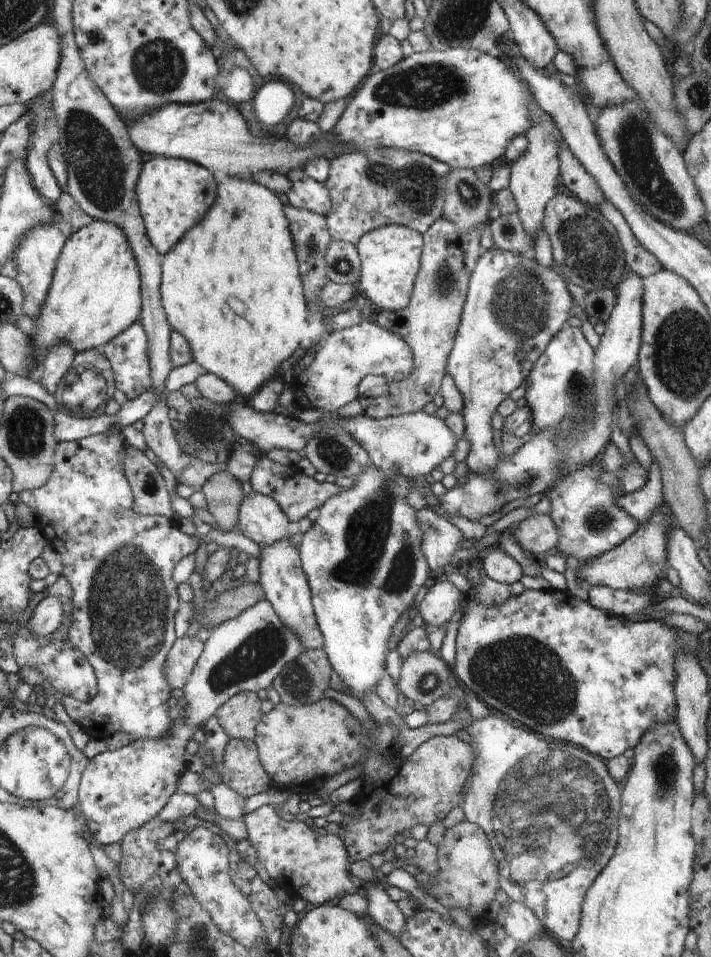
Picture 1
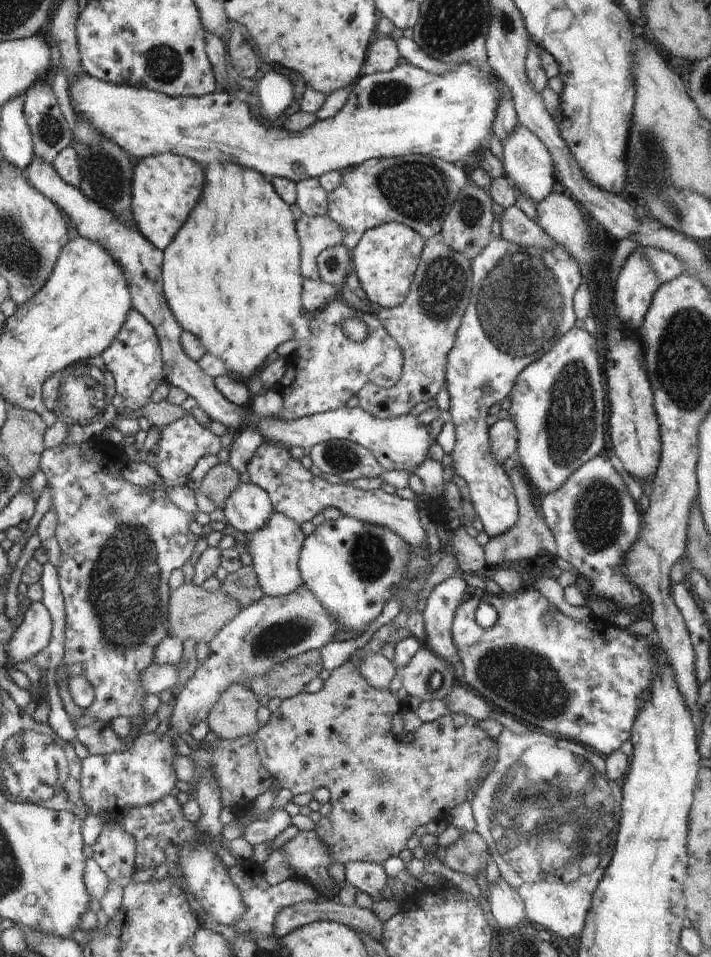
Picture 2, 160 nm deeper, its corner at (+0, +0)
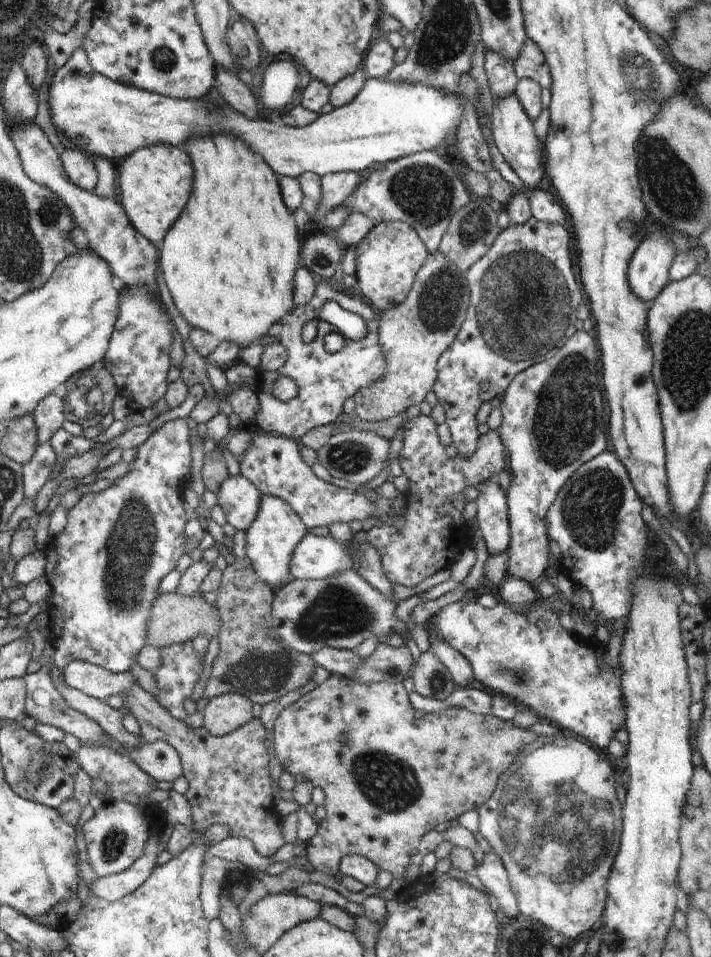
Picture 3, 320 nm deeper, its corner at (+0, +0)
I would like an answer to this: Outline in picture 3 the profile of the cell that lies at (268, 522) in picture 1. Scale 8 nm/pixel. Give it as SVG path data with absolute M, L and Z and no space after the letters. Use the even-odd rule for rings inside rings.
M240 473L228 475L219 484L218 503L226 515L226 520L236 530L247 530L256 518L260 506L261 492Z

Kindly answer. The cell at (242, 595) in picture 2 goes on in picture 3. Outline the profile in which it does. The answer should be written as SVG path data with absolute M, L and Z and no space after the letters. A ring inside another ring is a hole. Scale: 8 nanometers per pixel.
M247 557L240 558L223 570L216 602L221 620L219 652L204 688L203 695L210 700L226 693L236 693L253 704L277 702L288 692L299 690L311 679L317 664L307 654L290 648L282 639L273 638L271 613L274 593L252 568Z

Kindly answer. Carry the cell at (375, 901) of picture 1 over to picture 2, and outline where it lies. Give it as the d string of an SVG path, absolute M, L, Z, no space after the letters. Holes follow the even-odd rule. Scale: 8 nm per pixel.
M350 862L346 866L346 881L353 885L361 893L370 897L374 904L374 910L378 910L375 905L382 902L384 886L387 885L388 876L384 873L384 868L380 864L370 862Z

